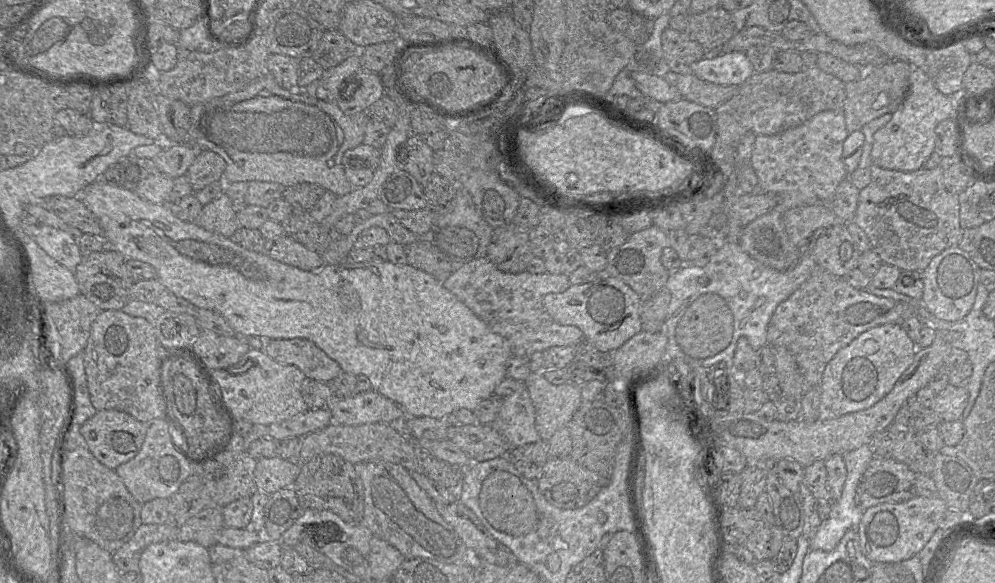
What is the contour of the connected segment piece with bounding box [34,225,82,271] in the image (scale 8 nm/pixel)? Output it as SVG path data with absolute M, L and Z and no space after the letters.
M40 225L34 240L50 257L71 271L75 271L81 262L82 255L77 240L64 230Z

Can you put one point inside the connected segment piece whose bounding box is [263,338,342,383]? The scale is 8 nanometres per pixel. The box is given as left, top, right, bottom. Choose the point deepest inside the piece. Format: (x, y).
(315, 364)

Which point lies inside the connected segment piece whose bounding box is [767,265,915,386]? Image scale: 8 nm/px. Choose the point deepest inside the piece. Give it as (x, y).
(825, 313)

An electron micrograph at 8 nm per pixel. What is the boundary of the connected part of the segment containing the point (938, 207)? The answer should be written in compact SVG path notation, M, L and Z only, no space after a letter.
M870 166L871 181L859 190L858 203L852 222L867 235L871 249L883 261L900 270L923 271L932 258L943 250L957 247L963 230L959 222L959 201L957 195L949 193L943 183L944 167L918 169L911 172L893 171Z

